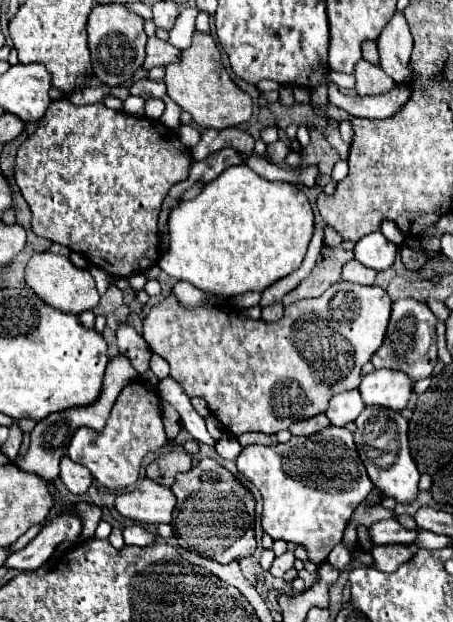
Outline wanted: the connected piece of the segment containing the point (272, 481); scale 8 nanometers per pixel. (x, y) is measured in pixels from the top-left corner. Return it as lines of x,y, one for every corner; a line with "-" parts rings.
328,426
310,438
294,436
288,444
294,456
282,456
278,448
270,446
246,446
236,458
236,466
264,498
262,546
272,548
274,540
294,542
306,548
310,562
322,564
328,552
342,542
352,512
374,484
360,462
352,432
346,428

